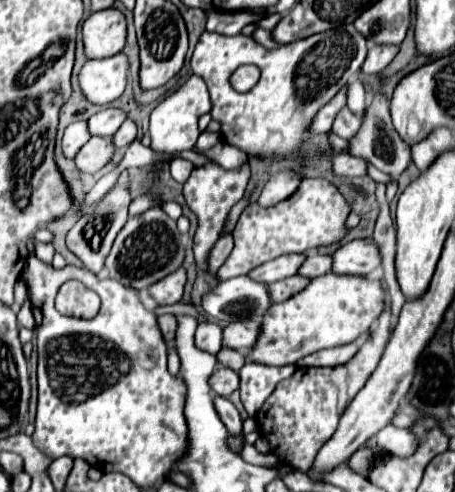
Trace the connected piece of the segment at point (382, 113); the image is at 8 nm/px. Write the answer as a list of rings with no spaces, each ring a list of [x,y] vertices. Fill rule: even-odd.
[[[375,93],[369,99],[369,105],[365,109],[365,115],[363,115],[363,121],[361,121],[361,127],[359,127],[359,133],[355,133],[355,137],[351,137],[345,153],[353,155],[353,157],[359,157],[363,161],[369,161],[379,171],[395,175],[395,177],[401,175],[411,165],[411,147],[405,141],[401,141],[399,133],[395,133],[395,127],[391,125],[387,95]]]

